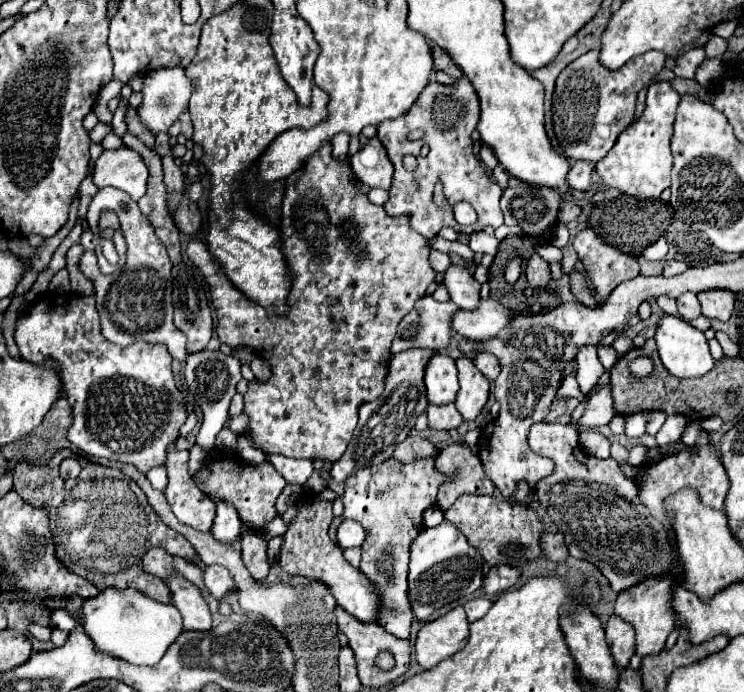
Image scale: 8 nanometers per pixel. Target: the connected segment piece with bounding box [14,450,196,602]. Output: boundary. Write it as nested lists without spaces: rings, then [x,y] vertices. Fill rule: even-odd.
[[[60,450],[46,466],[18,462],[14,468],[14,490],[32,506],[48,506],[58,558],[96,588],[134,588],[142,590],[142,594],[152,600],[168,602],[170,592],[164,588],[162,578],[150,576],[142,570],[142,554],[152,546],[160,546],[172,556],[186,560],[196,558],[190,542],[158,518],[136,482],[126,478],[118,468],[94,464],[70,450]],[[70,457],[78,459],[82,472],[74,480],[62,480],[58,468],[64,458]]]

